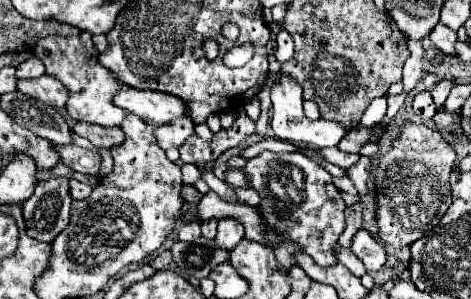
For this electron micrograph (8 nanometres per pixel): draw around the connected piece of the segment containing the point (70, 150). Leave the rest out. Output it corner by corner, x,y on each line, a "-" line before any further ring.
56,144
54,148
58,150
60,160
64,162
64,166
68,166
70,170
98,176
98,168
100,168
98,150
84,150
84,148
78,148
74,144
70,144
70,146
58,146

